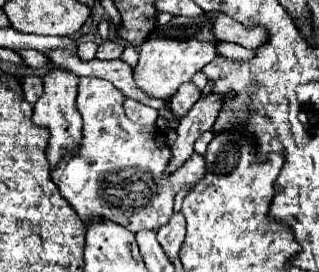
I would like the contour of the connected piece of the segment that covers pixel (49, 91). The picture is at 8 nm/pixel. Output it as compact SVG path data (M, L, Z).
M52 67L44 77L44 95L34 103L34 115L32 121L36 125L46 125L50 131L50 145L48 145L48 161L50 167L56 165L56 159L60 159L60 155L70 155L72 151L76 151L76 147L80 147L80 127L82 127L82 119L80 113L76 111L76 95L78 95L78 75L74 75L72 71L64 71L60 67Z

